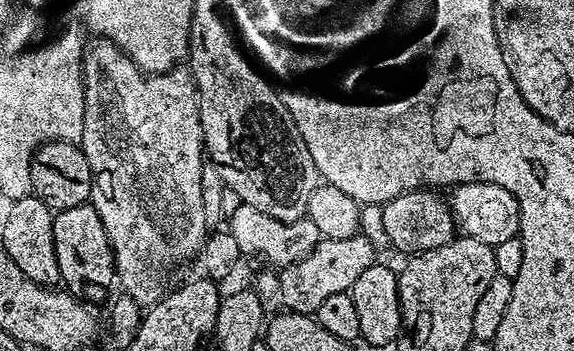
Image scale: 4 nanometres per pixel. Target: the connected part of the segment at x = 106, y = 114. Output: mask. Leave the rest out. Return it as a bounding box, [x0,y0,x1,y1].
[80,38,208,306]

